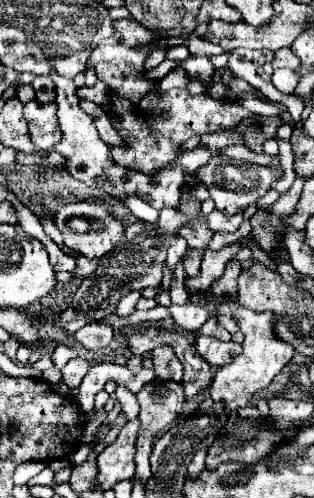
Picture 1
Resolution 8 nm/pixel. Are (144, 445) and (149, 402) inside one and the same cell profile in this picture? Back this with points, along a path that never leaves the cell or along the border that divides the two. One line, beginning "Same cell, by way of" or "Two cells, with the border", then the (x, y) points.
Same cell, by way of (154, 424)

